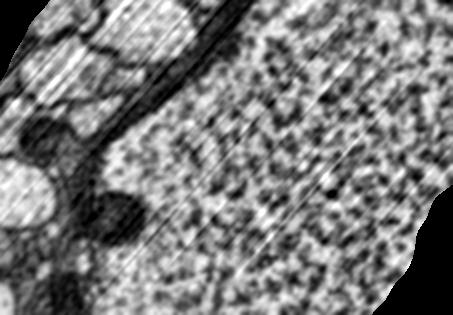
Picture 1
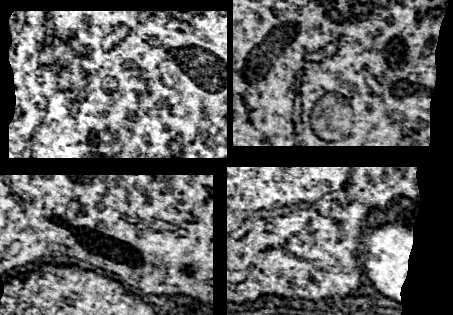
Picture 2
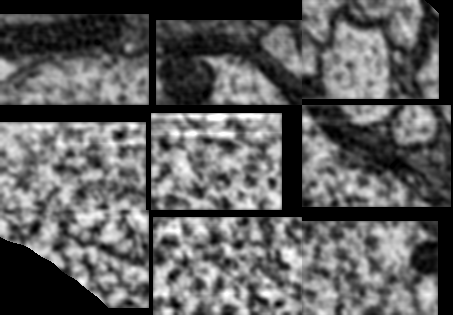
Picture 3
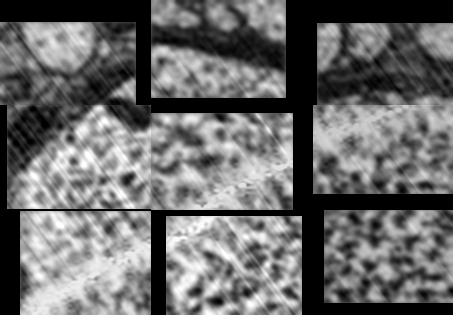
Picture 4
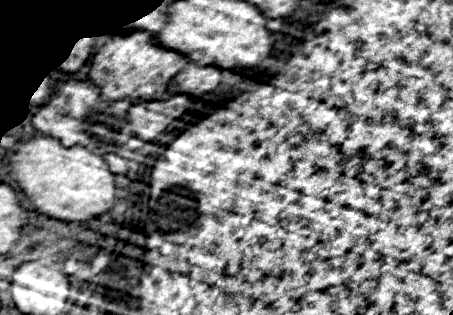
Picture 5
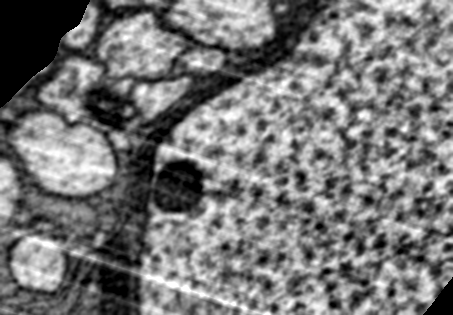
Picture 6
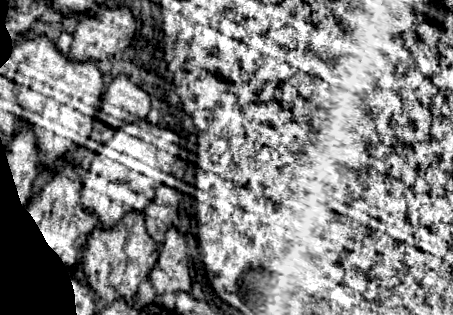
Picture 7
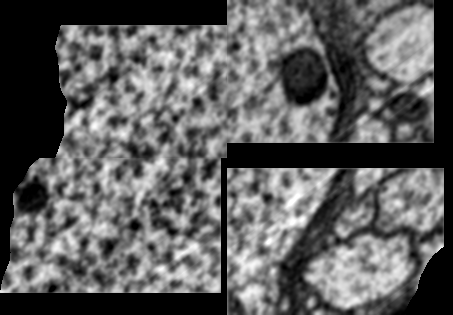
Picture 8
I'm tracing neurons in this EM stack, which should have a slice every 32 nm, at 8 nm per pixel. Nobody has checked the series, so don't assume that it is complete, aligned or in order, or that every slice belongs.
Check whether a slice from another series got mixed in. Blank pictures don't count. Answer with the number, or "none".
2

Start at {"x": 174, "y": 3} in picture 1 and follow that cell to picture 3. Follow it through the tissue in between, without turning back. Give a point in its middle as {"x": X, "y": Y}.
{"x": 357, "y": 74}

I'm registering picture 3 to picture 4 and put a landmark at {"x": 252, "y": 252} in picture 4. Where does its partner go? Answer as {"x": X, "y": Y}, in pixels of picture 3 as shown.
{"x": 168, "y": 245}

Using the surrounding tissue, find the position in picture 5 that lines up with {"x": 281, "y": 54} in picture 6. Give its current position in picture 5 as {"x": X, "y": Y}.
{"x": 274, "y": 71}

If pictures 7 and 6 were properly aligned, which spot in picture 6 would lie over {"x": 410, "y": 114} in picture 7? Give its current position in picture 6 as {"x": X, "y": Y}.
{"x": 388, "y": 234}

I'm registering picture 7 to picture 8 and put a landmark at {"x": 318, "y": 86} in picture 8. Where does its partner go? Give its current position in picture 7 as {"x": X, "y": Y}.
{"x": 242, "y": 289}

